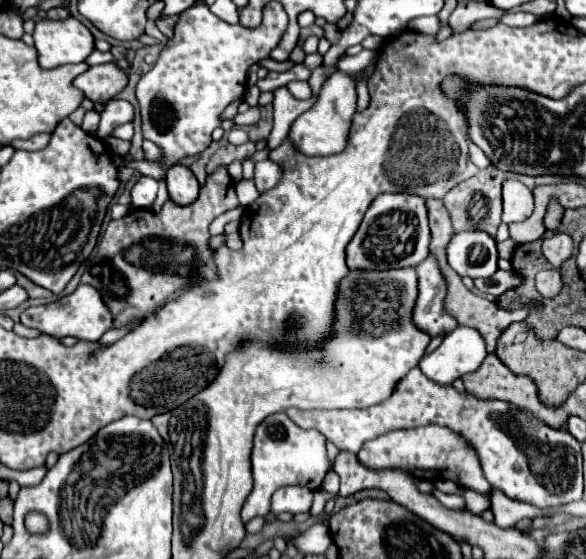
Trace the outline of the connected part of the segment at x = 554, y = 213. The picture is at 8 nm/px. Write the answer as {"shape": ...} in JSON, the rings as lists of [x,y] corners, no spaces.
{"shape":[[[552,200],[552,202],[548,204],[546,216],[544,216],[544,226],[546,226],[548,230],[556,230],[556,228],[560,226],[562,214],[564,214],[564,208],[562,208],[562,206],[560,206],[556,200]]]}

